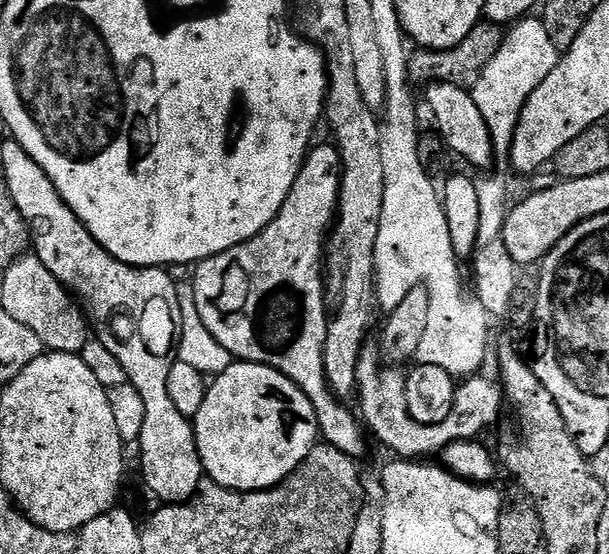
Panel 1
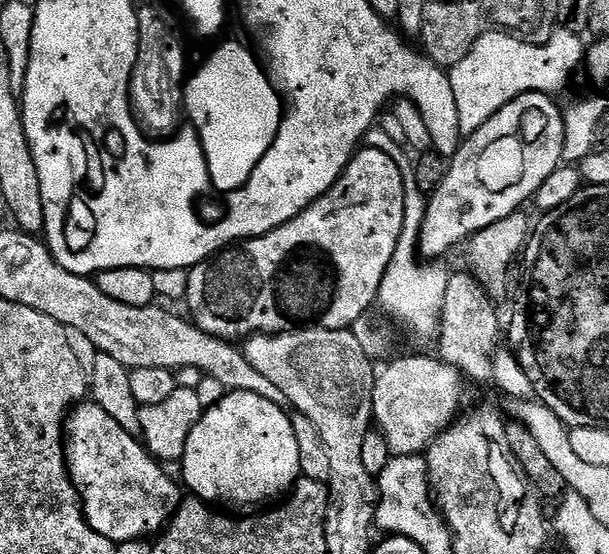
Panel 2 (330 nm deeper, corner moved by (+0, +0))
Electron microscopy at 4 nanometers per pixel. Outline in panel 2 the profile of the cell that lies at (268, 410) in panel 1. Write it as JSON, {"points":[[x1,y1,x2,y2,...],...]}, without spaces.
{"points":[[228,392,213,408,211,405,205,411,194,430,190,430,182,461,184,480,191,495,209,506,260,504,263,500,275,501,291,489,301,477,298,442,294,439,291,415,284,413,276,403,275,399,267,400,253,392]]}

